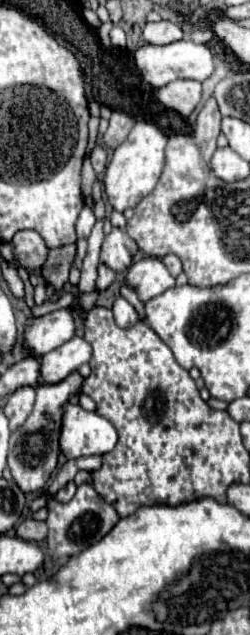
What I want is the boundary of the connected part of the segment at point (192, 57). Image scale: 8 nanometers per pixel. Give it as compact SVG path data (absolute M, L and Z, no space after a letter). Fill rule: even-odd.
M181 39L181 41L175 41L175 43L169 43L169 45L152 45L145 43L143 47L139 47L135 51L135 63L137 63L137 69L141 71L143 79L159 89L159 87L165 87L167 83L175 81L175 79L197 79L197 81L205 81L211 77L211 73L215 71L215 61L217 61L217 55L213 53L213 49L207 45L207 43L193 43L191 39Z

